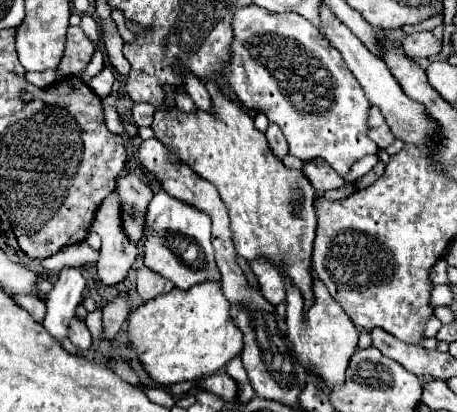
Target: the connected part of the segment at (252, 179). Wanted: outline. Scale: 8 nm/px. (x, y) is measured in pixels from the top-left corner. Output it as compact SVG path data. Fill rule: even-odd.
M209 82L207 90L211 94L215 114L205 114L201 110L193 114L185 114L185 112L179 112L177 108L157 110L151 128L155 136L169 150L173 162L187 164L197 176L211 182L219 190L219 196L229 210L237 254L249 262L259 260L259 258L269 260L285 278L291 280L295 288L301 290L303 300L305 300L305 310L307 310L315 302L313 300L313 268L311 268L311 250L313 250L313 238L315 238L313 228L317 224L315 208L313 208L315 190L301 170L289 170L283 166L281 160L273 156L273 152L267 146L265 134L255 130L253 116L245 112L237 102L225 98L217 82Z

